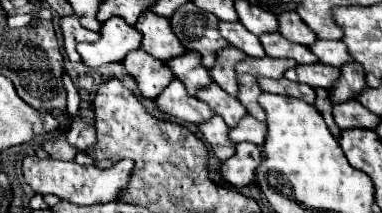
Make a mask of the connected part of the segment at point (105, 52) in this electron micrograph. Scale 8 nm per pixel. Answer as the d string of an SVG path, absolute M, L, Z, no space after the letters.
M107 19L101 27L101 39L95 43L79 43L77 51L85 65L101 67L111 61L123 61L129 51L141 47L141 37L123 19Z

